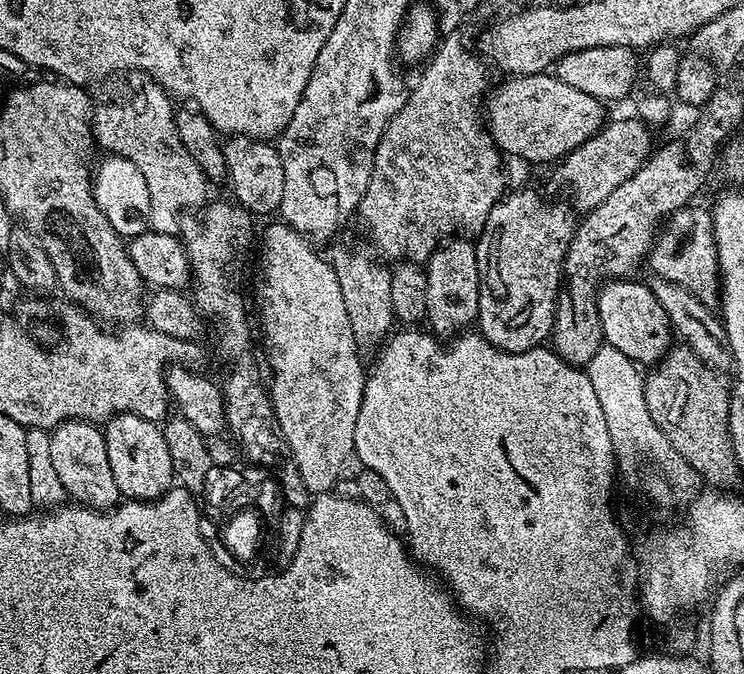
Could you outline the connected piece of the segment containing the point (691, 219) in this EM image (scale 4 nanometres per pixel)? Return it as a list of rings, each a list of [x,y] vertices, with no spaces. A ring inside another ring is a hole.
[[[696,207],[680,208],[673,216],[668,217],[652,243],[652,251],[648,254],[646,264],[647,267],[652,267],[651,275],[661,276],[666,278],[666,282],[674,282],[690,290],[694,298],[712,306],[715,305],[715,300],[717,303],[722,296],[718,250],[711,211],[707,207],[705,209]]]

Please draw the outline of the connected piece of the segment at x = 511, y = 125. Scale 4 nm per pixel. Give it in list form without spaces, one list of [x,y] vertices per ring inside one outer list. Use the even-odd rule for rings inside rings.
[[[539,72],[529,76],[513,76],[505,81],[501,88],[493,87],[486,100],[486,127],[492,135],[492,141],[505,157],[517,156],[532,166],[548,164],[551,160],[560,162],[576,147],[587,142],[606,123],[605,105],[602,101],[567,85],[555,74]]]

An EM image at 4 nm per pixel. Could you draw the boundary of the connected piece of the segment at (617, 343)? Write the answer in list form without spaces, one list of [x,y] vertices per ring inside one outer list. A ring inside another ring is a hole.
[[[627,278],[618,279],[605,283],[601,287],[600,295],[597,298],[598,314],[601,316],[601,328],[604,334],[603,343],[614,346],[614,350],[622,350],[626,358],[630,358],[637,366],[655,366],[668,355],[668,349],[673,347],[674,333],[670,322],[666,318],[666,310],[658,303],[658,298],[647,286],[647,283],[639,279]]]

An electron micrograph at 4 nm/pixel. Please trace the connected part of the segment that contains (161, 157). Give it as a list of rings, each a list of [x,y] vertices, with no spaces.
[[[145,84],[145,88],[133,94],[132,100],[104,104],[101,108],[99,105],[92,114],[92,135],[105,153],[129,159],[142,170],[150,190],[151,231],[174,236],[181,231],[184,212],[199,209],[209,199],[210,181],[202,174],[198,162],[190,158],[186,146],[182,146],[182,138],[178,138],[173,97],[159,84]]]

